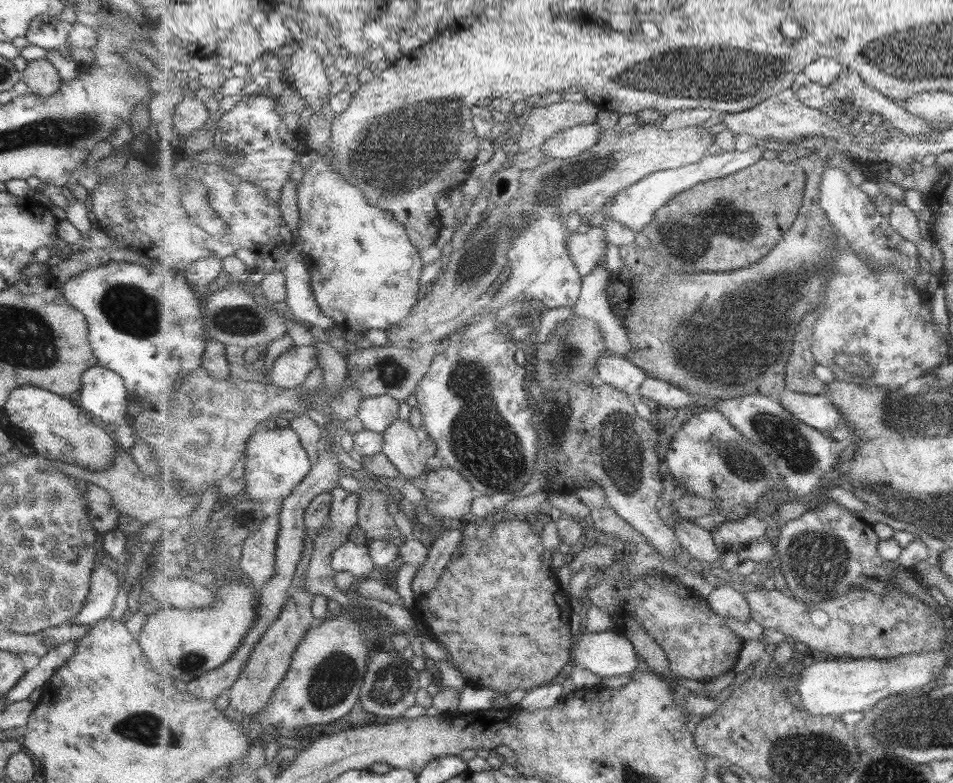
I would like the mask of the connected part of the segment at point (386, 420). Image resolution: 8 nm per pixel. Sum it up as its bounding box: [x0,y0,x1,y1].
[358,395,399,433]

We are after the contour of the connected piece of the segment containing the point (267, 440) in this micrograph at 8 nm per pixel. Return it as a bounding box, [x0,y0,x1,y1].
[245,426,314,506]

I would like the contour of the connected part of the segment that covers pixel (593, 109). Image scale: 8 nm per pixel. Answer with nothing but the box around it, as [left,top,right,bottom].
[519,99,600,150]

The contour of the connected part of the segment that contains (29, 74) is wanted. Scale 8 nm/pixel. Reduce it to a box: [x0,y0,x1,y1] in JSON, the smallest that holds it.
[20,58,61,98]

